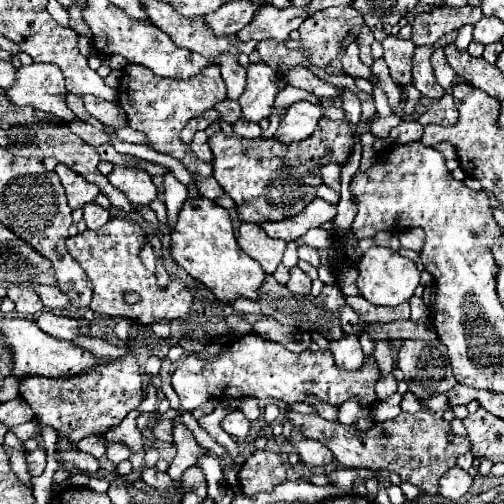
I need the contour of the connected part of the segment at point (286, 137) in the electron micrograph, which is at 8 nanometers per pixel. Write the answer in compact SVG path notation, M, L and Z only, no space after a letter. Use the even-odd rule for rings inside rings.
M296 101L288 107L286 115L282 117L276 137L280 137L280 141L286 141L286 143L306 139L316 129L322 117L324 117L324 111L318 103Z

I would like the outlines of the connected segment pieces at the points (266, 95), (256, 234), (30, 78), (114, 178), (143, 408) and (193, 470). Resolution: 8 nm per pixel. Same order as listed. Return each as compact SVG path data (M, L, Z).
M264 61L250 63L244 93L238 99L242 107L242 119L260 121L264 117L270 117L276 95L276 73Z
M256 223L240 225L238 245L246 255L256 259L260 263L260 267L264 267L264 273L268 273L268 275L272 275L276 271L276 267L282 261L284 249L286 249L286 241L270 239Z
M34 63L20 67L14 85L6 91L16 107L34 107L70 123L74 113L66 107L66 87L62 71L52 63Z
M114 165L114 169L108 173L108 181L126 193L132 205L150 205L158 193L152 177L136 165Z
M150 383L150 385L148 385L148 395L146 395L146 399L144 399L144 403L138 407L140 413L156 413L156 411L158 411L158 405L156 405L158 397L156 397L156 393L158 393L156 385Z
M190 467L182 475L182 487L184 487L184 493L192 491L204 499L206 497L206 475L204 475L204 471L200 467Z

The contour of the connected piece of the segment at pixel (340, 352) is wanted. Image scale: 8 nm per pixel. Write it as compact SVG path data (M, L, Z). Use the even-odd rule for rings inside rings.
M346 335L338 341L330 341L330 351L340 369L354 371L354 369L360 369L364 363L364 353L360 349L358 335Z

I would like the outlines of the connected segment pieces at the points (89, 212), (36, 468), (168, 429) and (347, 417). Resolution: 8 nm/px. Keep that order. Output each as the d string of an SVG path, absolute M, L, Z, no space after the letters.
M96 203L84 205L84 221L88 225L88 229L100 229L102 225L106 225L110 221L110 213L106 209L102 209Z
M38 448L36 451L26 453L26 463L28 463L28 473L30 475L42 475L47 463L46 451Z
M162 419L154 427L154 437L160 439L160 441L166 441L166 443L172 443L174 441L174 437L172 437L172 421L170 419Z
M356 399L346 401L338 411L338 421L347 425L352 425L359 418L368 417L368 415L370 415L370 411L364 409L364 407L360 407L360 403L358 403Z

